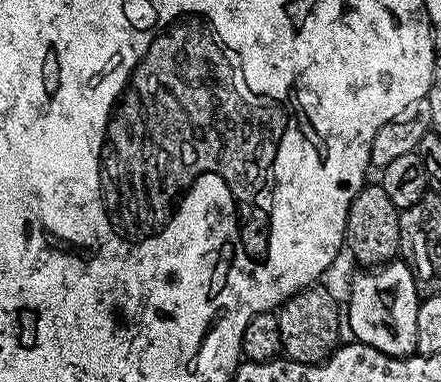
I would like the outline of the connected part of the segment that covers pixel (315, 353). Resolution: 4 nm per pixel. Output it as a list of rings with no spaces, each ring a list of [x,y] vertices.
[[[321,284],[307,286],[292,294],[276,311],[281,333],[281,348],[284,357],[291,362],[315,364],[330,358],[342,341],[343,310],[337,307],[337,298]]]

